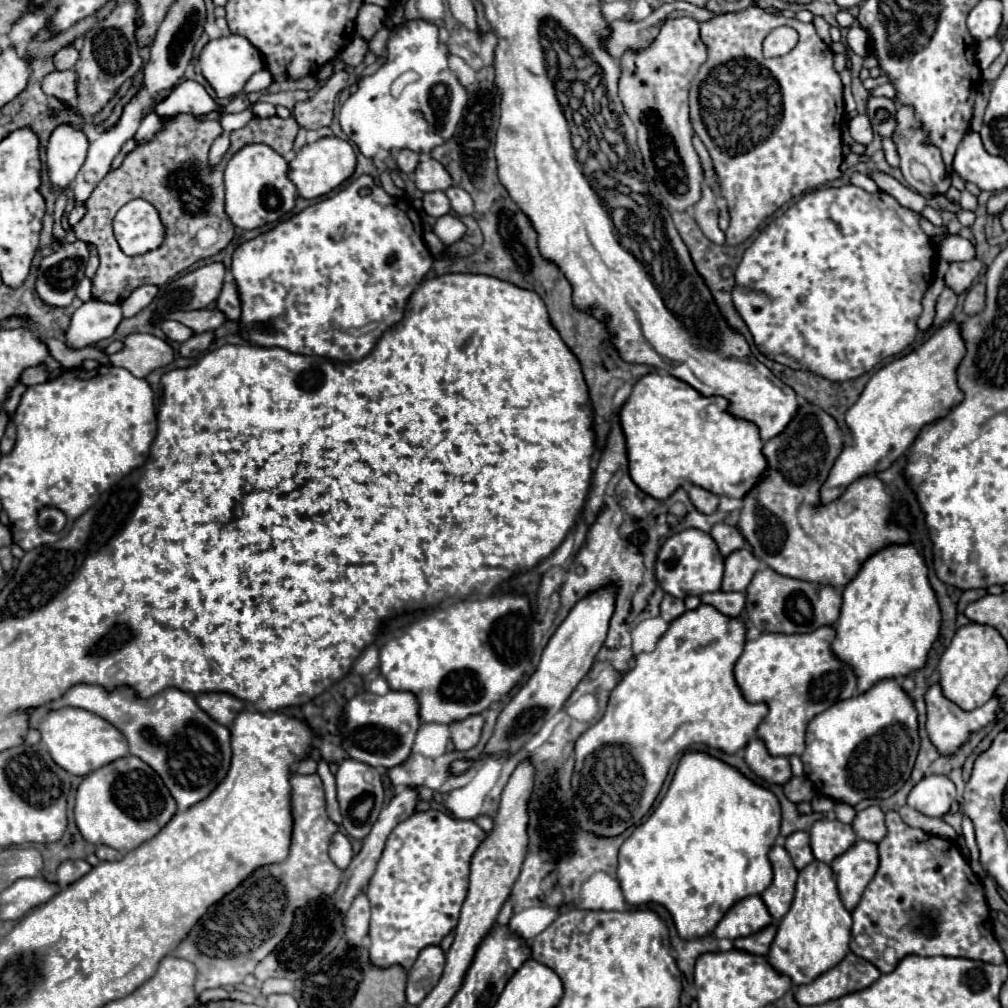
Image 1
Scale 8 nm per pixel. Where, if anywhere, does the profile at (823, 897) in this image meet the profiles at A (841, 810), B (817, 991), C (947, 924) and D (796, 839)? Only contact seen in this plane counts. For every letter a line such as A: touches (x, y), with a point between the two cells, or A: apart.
A: apart
B: touches (822, 973)
C: touches (851, 924)
D: touches (806, 865)

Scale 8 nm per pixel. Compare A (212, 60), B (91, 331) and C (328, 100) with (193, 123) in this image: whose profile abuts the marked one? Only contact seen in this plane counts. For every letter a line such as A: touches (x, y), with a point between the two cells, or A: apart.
A: apart
B: touches (106, 301)
C: touches (296, 121)

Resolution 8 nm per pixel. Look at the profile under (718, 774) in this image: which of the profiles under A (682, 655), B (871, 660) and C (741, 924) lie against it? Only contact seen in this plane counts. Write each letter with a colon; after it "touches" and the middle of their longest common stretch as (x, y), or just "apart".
A: touches (681, 754)
B: apart
C: touches (731, 906)

